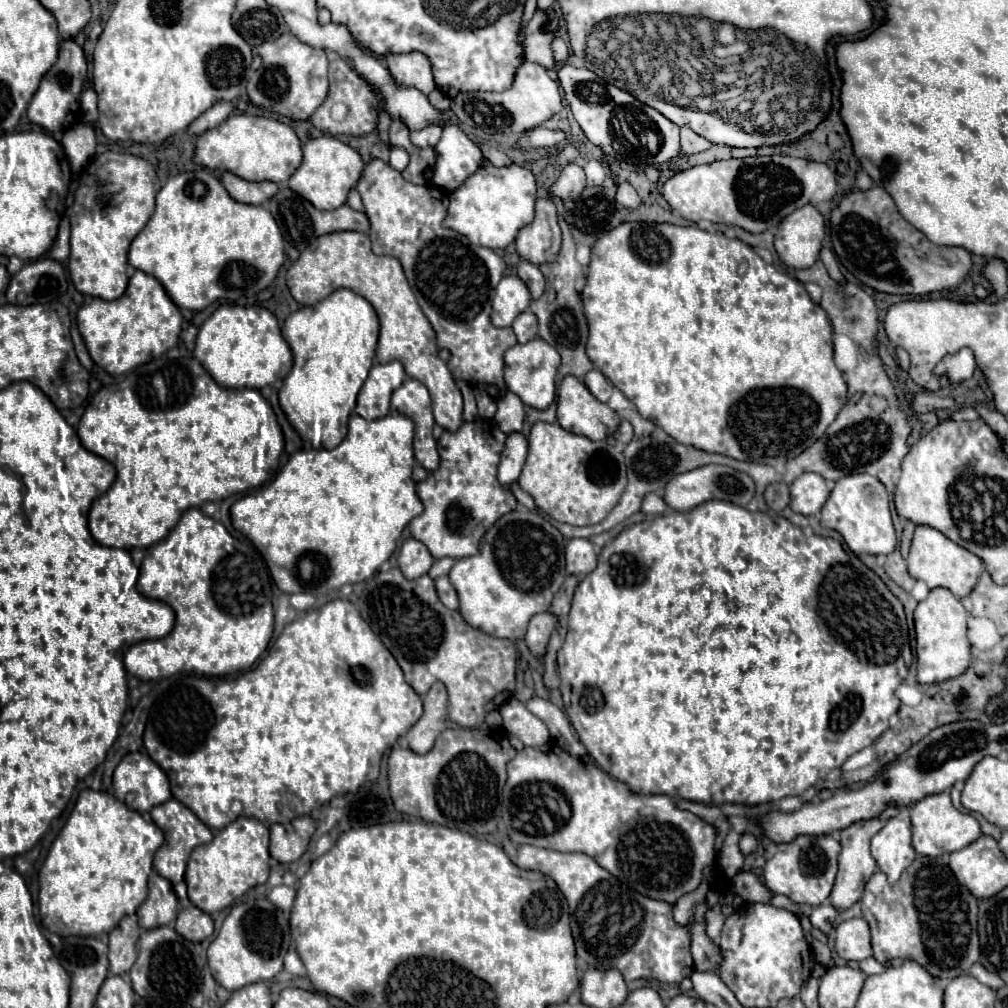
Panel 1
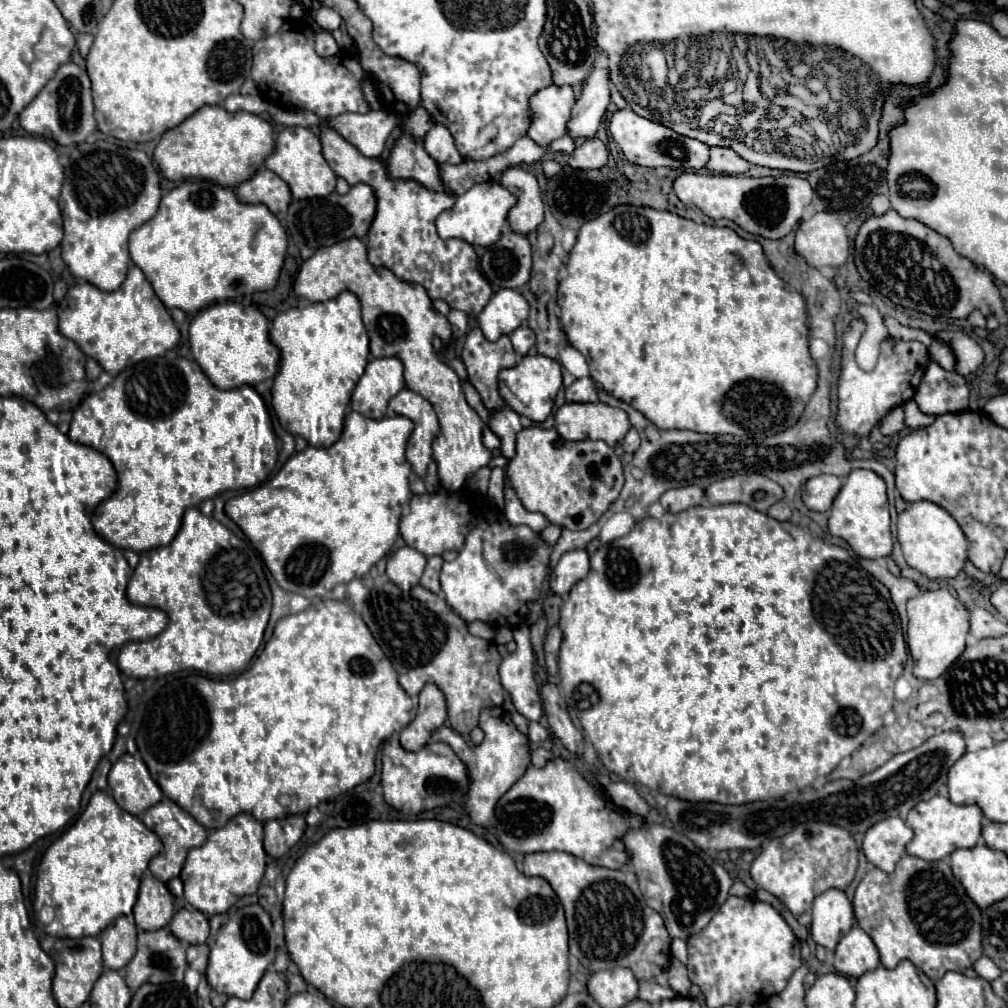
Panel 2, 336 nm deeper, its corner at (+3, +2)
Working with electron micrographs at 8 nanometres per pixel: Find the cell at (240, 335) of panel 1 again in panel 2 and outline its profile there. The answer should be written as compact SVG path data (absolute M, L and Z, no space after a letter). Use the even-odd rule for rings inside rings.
M232 301L214 303L214 305L202 309L192 319L190 349L192 349L192 357L196 359L196 363L210 377L210 381L214 381L214 387L218 387L218 389L236 389L240 385L254 387L260 381L272 379L278 373L278 365L280 365L280 353L268 337L268 319L256 307L252 307L252 305L244 307L242 303L232 303Z

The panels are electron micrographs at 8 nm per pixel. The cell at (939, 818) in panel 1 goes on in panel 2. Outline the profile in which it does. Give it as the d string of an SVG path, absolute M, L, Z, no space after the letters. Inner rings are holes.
M934 795L932 799L920 801L914 809L910 809L906 825L914 831L914 839L906 845L908 855L922 857L924 861L936 861L948 857L954 849L974 847L980 841L982 811L978 805L954 805L948 797Z

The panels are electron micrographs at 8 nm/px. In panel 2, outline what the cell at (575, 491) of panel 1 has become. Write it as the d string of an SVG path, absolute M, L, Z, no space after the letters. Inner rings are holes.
M528 427L516 437L516 457L506 467L508 481L528 511L546 515L552 525L582 531L594 525L622 491L622 463L604 441L566 441L554 429Z

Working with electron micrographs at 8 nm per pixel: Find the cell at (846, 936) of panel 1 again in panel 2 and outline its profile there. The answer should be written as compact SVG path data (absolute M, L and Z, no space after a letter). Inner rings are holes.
M858 925L840 939L834 955L834 967L844 977L860 977L880 965L874 941Z

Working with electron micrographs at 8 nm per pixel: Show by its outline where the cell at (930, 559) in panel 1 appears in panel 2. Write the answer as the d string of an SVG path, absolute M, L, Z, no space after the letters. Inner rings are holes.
M932 501L910 503L902 513L898 513L896 527L906 563L918 569L922 575L928 575L930 579L952 579L962 571L968 541L956 519L944 507Z

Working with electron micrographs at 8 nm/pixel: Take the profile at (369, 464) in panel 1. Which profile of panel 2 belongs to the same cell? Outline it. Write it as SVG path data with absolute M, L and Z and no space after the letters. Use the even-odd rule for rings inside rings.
M350 411L344 421L342 437L332 447L306 447L292 455L272 479L226 503L226 515L260 551L266 567L284 591L300 593L308 599L322 597L322 589L330 591L340 583L350 583L352 579L366 575L372 565L390 553L398 537L402 509L412 497L408 485L412 467L404 457L412 431L414 423L402 415L376 421Z

